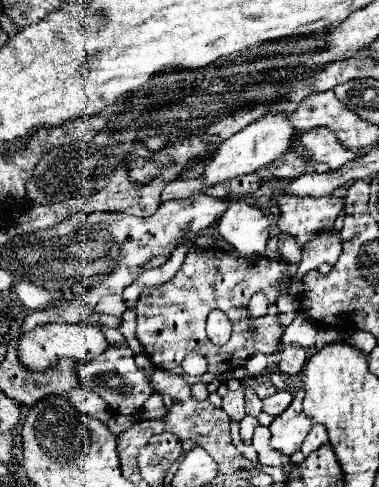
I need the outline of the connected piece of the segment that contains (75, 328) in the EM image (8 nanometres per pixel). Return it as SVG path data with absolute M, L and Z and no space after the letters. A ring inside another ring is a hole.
M78 322L78 324L44 324L34 328L32 332L26 332L18 340L18 352L20 352L20 362L30 368L30 370L46 370L48 366L56 364L58 358L66 356L78 362L94 360L108 348L108 342L104 338L104 332L100 330L98 324L94 322Z

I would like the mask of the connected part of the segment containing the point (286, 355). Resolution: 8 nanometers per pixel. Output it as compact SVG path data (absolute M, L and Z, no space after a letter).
M284 346L278 352L278 366L280 372L288 374L288 376L296 376L302 372L308 356L312 356L312 352L316 352L314 348L302 348L302 346Z

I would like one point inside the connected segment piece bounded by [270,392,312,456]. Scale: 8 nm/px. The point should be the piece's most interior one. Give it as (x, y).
(289, 429)

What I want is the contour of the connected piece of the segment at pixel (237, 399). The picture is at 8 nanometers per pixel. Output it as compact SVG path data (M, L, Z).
M242 390L228 392L222 400L222 410L230 416L230 420L240 422L244 418L244 392Z

